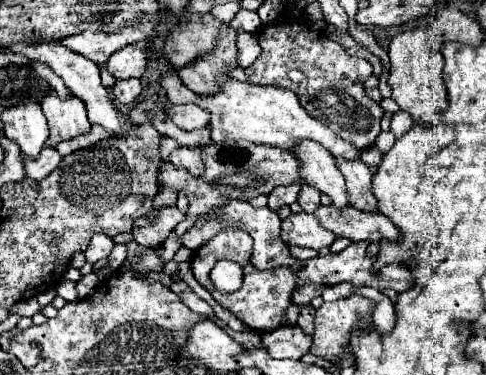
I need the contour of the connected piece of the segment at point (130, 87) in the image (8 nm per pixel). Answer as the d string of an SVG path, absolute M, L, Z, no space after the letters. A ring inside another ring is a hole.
M120 79L120 81L114 81L114 87L112 87L114 97L124 105L132 103L140 95L140 91L142 87L138 79Z

